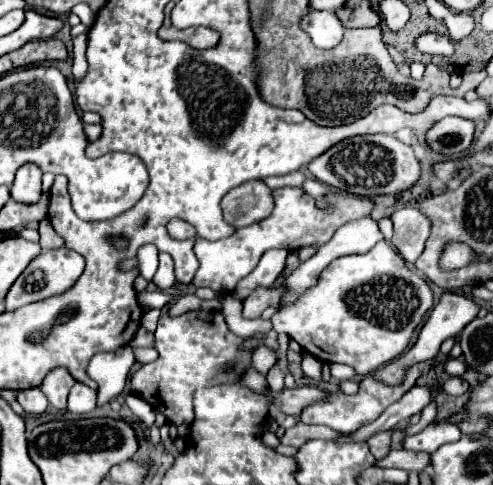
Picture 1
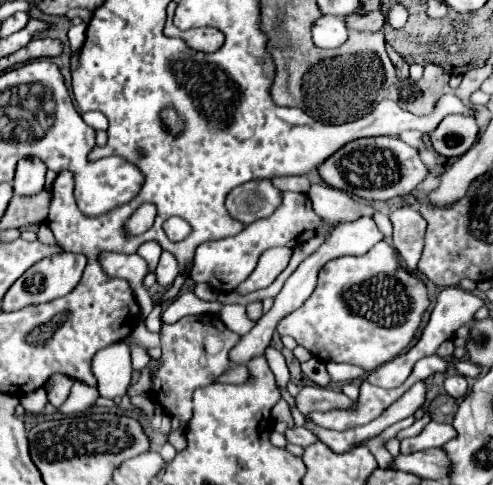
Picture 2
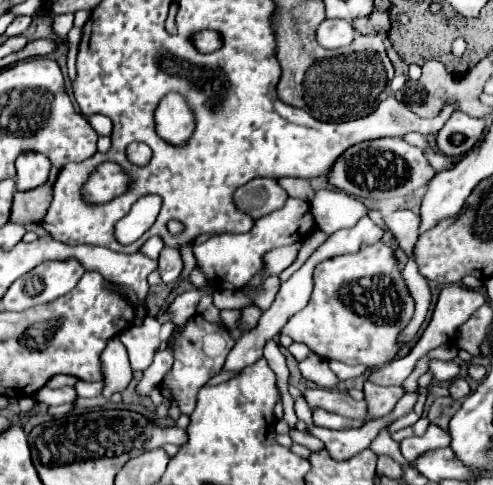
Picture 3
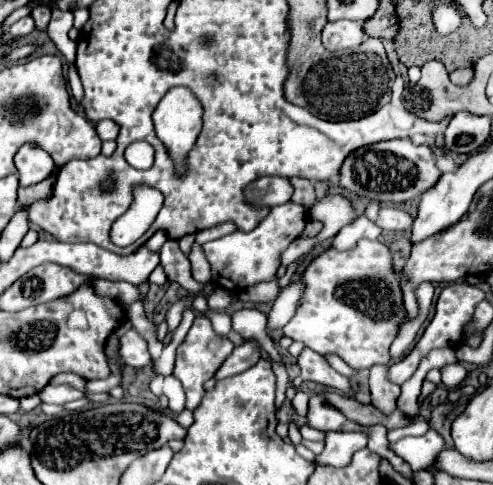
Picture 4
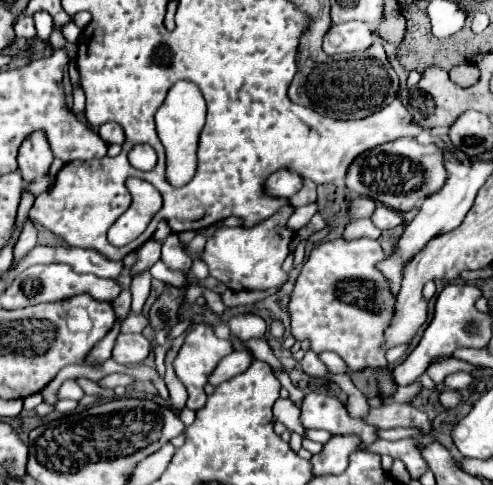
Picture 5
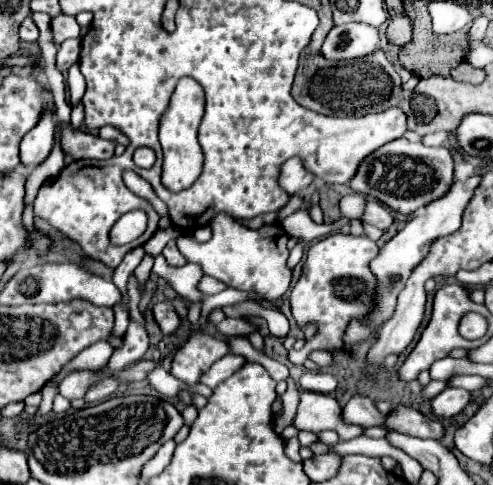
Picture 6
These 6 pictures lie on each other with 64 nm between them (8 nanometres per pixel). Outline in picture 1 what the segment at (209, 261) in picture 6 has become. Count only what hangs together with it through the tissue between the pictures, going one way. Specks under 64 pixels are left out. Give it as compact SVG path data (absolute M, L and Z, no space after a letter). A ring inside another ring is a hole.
M280 188L274 190L274 200L276 200L276 208L274 212L252 224L246 228L238 228L232 236L224 238L224 240L204 240L196 236L196 231L189 223L174 218L167 225L170 236L174 239L195 238L196 246L194 246L194 254L200 262L200 268L196 270L196 276L192 280L192 284L196 288L200 286L208 286L214 292L232 292L236 288L236 284L248 276L256 262L260 260L260 256L270 250L270 248L286 248L286 250L298 250L302 246L322 246L324 242L328 242L336 228L342 226L344 222L350 220L358 220L364 216L370 216L372 210L372 202L366 198L356 198L352 194L338 194L338 196L328 196L330 200L330 210L320 210L316 208L316 202L312 196L308 196L302 188Z

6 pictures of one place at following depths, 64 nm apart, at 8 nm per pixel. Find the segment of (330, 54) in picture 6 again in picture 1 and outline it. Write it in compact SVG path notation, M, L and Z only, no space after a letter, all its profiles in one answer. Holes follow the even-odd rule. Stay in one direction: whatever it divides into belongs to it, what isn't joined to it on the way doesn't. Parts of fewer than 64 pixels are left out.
M320 10L308 12L308 16L304 16L302 20L302 28L308 32L314 46L324 50L338 46L344 36L344 26L332 12L320 12Z

